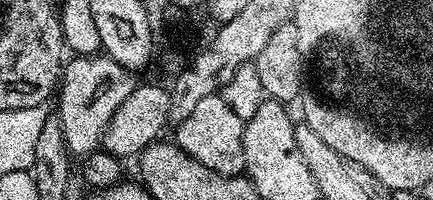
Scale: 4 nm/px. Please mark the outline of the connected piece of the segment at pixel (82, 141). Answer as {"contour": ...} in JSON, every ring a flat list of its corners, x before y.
{"contour":[[107,54,73,55,65,63,58,85,58,117,65,136,65,146,73,157,89,156,101,147,110,118,114,118,114,110,118,110,118,106,122,106,122,102,130,98,137,86,137,77,132,76,135,75,129,69,114,62]]}

